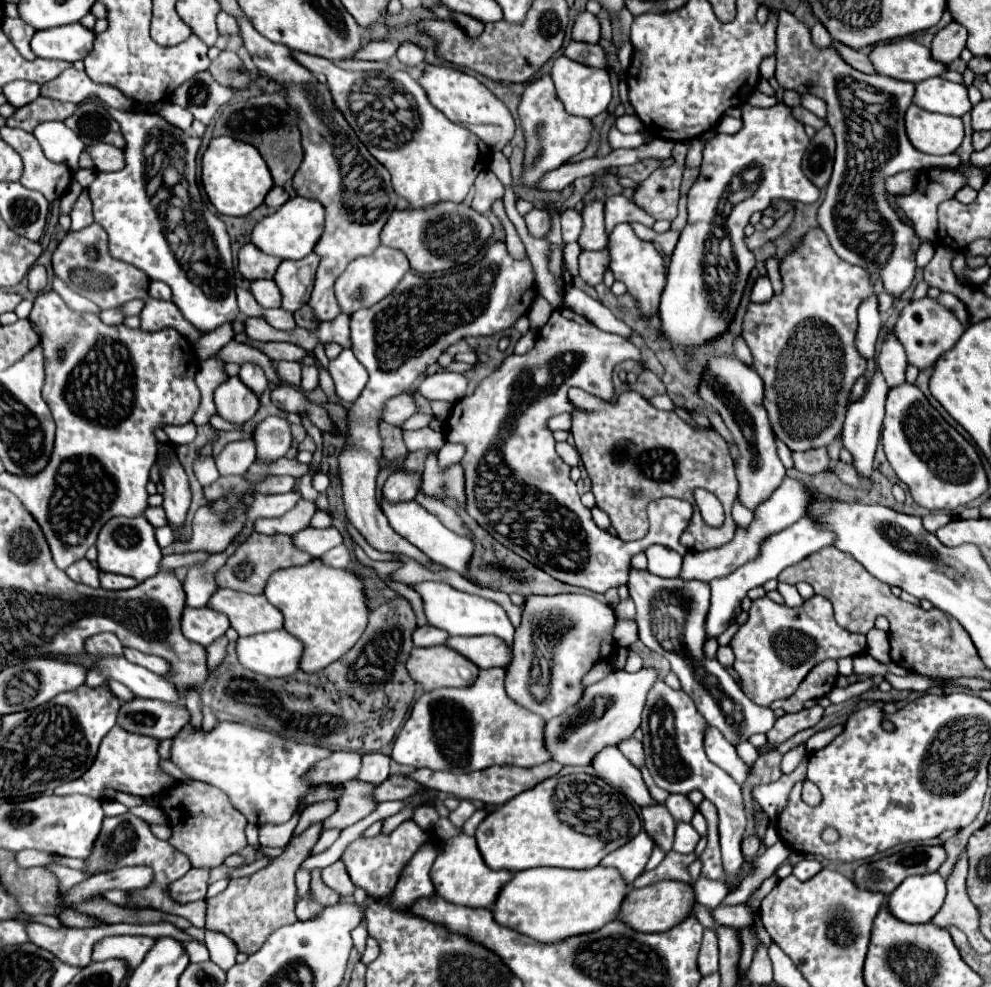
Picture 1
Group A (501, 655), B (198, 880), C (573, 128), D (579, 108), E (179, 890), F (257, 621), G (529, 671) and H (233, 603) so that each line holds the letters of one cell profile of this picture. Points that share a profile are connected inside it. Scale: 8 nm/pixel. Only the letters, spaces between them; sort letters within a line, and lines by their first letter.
A
B E
C
D
F H
G

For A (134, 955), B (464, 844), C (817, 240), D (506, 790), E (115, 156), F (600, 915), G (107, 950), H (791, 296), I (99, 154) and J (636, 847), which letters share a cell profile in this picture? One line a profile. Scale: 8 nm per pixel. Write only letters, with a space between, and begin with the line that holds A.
A G
B
C H
D
E I
F
J

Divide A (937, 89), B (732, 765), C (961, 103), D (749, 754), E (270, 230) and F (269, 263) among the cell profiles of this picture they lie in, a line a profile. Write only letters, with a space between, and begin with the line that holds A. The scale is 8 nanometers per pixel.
A C
B
D
E
F

